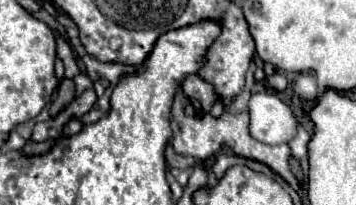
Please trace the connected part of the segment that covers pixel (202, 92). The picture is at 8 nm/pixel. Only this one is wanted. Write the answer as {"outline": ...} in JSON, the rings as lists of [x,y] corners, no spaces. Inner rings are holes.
{"outline":[[[197,74],[185,78],[183,92],[189,96],[189,100],[197,102],[201,106],[201,110],[205,110],[205,112],[209,112],[217,100],[217,92],[215,92],[213,84],[209,84],[207,80],[203,80]]]}

